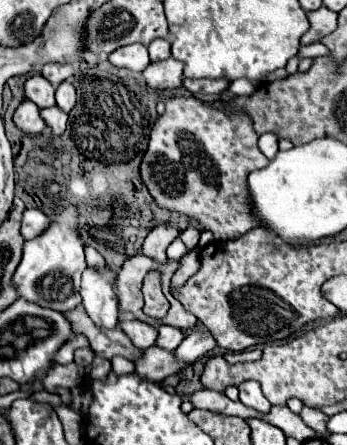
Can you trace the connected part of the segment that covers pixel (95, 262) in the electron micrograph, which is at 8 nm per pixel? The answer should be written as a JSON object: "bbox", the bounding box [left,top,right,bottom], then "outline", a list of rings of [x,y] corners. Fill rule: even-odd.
{"bbox":[86,248,110,272],"outline":[[[86,248],[86,266],[90,266],[90,268],[100,268],[100,266],[104,266],[108,272],[110,272],[110,266],[106,264],[106,260],[94,250],[94,248]]]}

